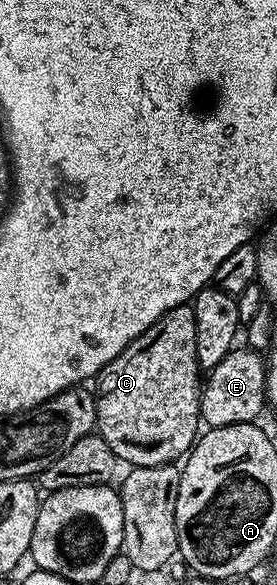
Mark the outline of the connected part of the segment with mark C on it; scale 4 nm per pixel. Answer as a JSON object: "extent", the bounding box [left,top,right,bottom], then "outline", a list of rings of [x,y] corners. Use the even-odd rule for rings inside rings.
{"extent":[96,306,202,467],"outline":[[[191,306],[171,309],[138,334],[105,366],[96,384],[96,431],[120,463],[157,467],[182,459],[198,439],[202,421],[196,316]]]}

